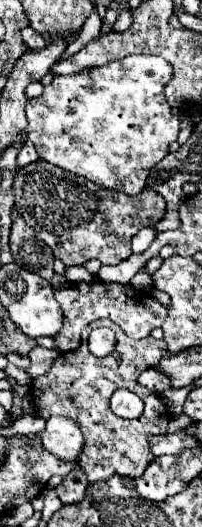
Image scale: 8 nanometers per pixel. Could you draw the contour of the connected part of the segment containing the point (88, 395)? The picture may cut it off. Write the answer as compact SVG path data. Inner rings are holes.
M96 320L88 328L82 330L82 344L74 352L64 352L56 358L48 374L36 378L30 386L32 402L42 418L50 416L68 416L76 420L84 434L86 434L86 450L80 456L78 464L86 472L90 482L98 482L104 478L110 478L114 474L122 474L128 478L140 478L144 474L144 466L154 458L148 450L148 436L150 434L166 434L166 426L170 420L170 414L158 396L138 384L138 376L142 370L148 370L160 362L160 358L166 354L164 340L154 340L152 336L146 336L142 340L128 338L114 322L110 320ZM108 326L116 334L116 348L106 358L98 358L90 354L88 350L88 334L92 328ZM126 388L138 394L144 400L144 412L136 420L124 420L118 418L110 406L108 400L114 390Z

